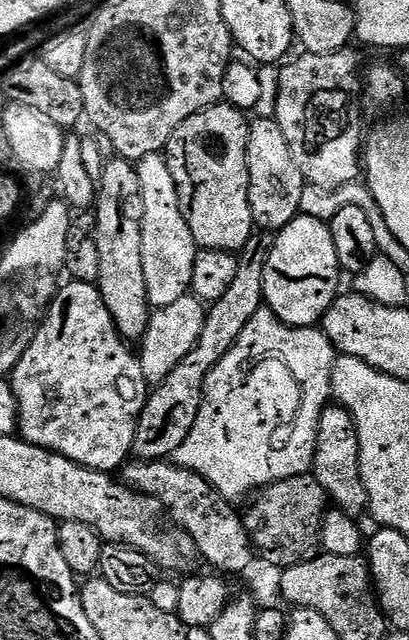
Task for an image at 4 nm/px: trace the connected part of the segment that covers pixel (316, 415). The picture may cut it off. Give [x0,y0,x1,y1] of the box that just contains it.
[173,307,337,502]

